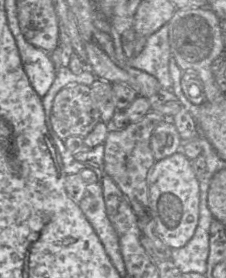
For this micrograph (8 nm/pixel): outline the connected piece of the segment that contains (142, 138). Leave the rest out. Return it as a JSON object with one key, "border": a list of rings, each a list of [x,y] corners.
{"border":[[[152,110],[137,122],[130,122],[122,130],[110,130],[104,142],[103,172],[113,179],[123,194],[127,197],[138,220],[141,235],[145,234],[153,243],[157,251],[164,257],[171,259],[172,249],[159,237],[155,221],[149,207],[148,174],[155,164],[150,139],[156,126],[164,121],[163,115]]]}

